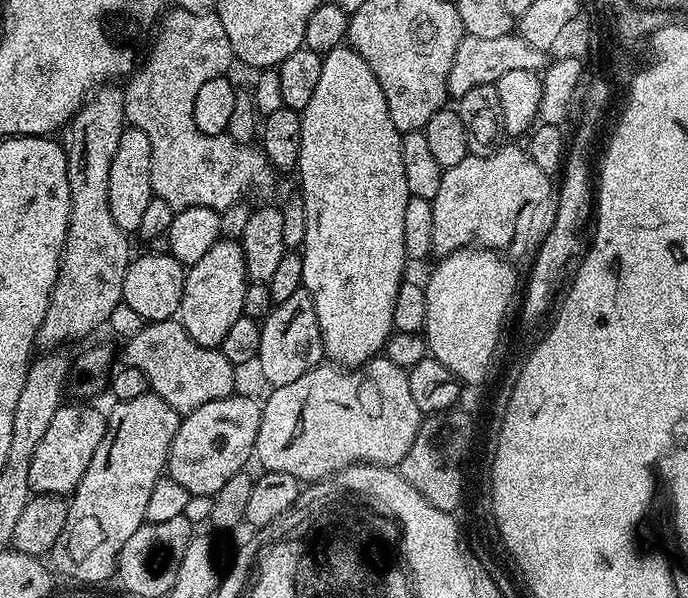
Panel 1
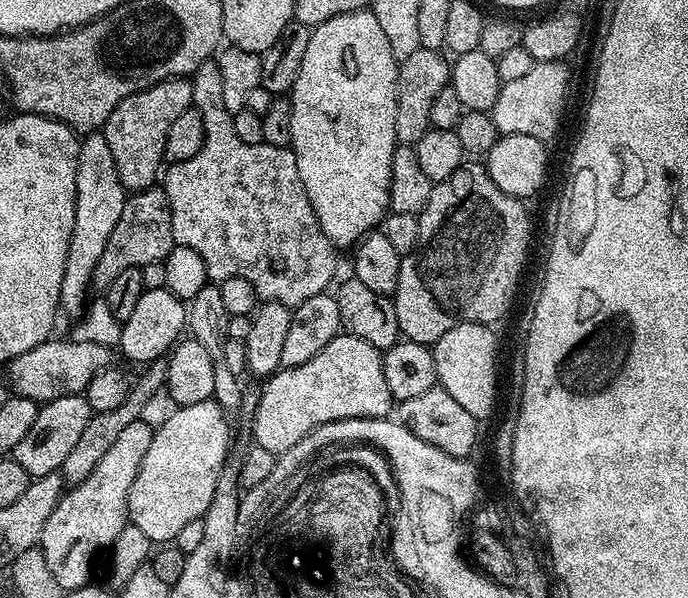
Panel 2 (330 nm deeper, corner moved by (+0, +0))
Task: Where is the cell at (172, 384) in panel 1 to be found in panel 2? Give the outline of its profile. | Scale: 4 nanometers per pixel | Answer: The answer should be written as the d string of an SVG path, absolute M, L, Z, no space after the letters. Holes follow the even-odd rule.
M49 338L44 344L34 346L34 350L26 350L26 354L8 361L6 380L15 395L25 396L37 402L75 396L83 393L94 374L109 367L110 350L106 346L98 346L94 342L78 342L71 338L56 339Z

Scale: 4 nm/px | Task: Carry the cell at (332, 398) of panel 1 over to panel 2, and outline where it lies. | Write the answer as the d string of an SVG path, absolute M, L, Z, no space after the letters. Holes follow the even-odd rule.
M341 334L333 338L310 362L302 362L302 366L280 368L267 377L264 393L259 393L256 409L251 412L252 436L255 447L270 450L277 454L290 450L298 438L306 438L314 426L322 426L326 422L334 422L342 418L370 418L379 420L393 411L394 401L390 394L390 386L386 386L384 358L381 349L370 346L357 336Z

